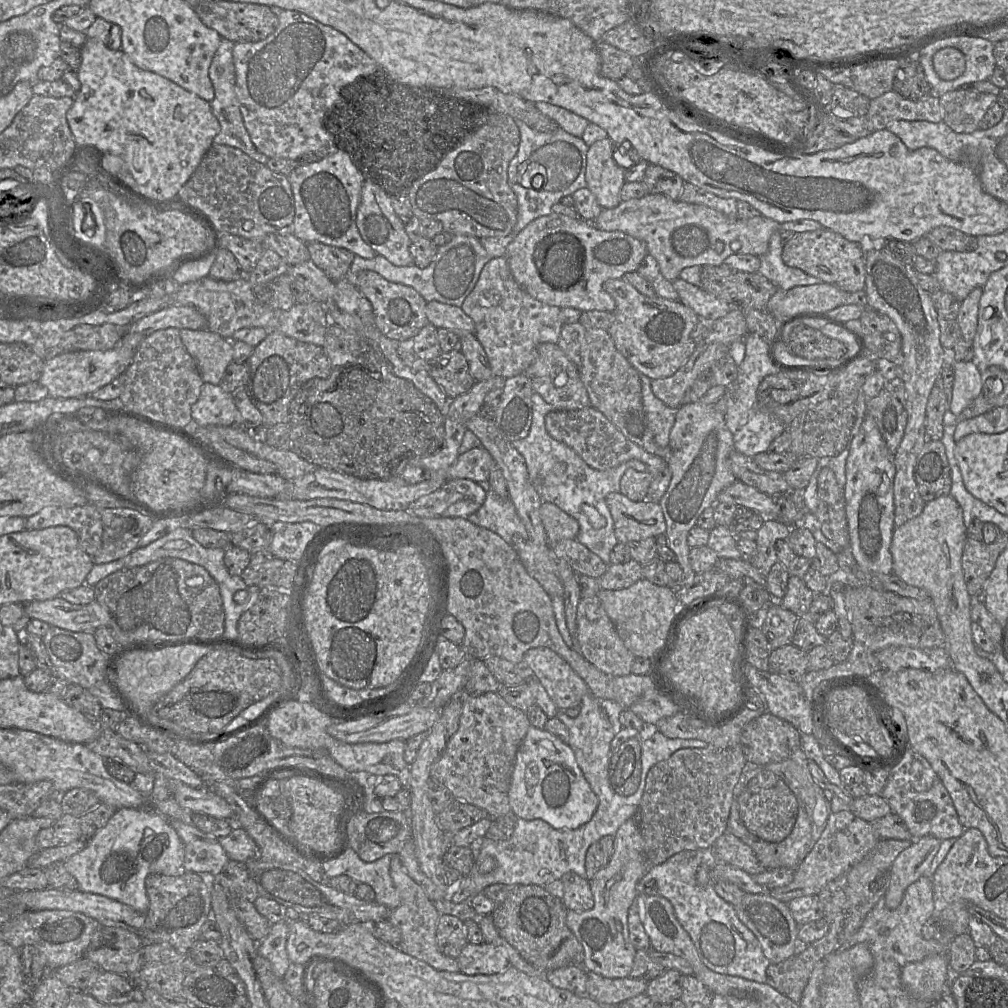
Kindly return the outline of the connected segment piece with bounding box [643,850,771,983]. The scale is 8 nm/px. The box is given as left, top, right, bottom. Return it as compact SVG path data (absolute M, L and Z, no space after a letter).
M703 850L681 851L646 872L643 884L648 888L648 883L651 880L656 881L658 894L668 899L673 905L678 921L691 937L698 955L705 966L717 973L739 976L758 983L766 983L766 970L771 962L764 955L756 936L740 921L733 905L725 901L715 892L713 884L705 886L697 884L696 872L702 861Z

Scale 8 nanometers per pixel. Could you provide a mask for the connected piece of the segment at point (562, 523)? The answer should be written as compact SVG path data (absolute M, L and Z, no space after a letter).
M542 502L540 518L549 546L561 540L575 539L579 533L578 521L553 503Z

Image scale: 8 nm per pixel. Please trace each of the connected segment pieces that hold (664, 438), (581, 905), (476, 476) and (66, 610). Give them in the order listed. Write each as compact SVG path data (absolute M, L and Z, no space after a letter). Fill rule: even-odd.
M640 374L640 382L643 407L654 440L658 446L667 447L678 409L668 407L653 394L651 379L646 375Z
M568 872L560 879L564 885L563 903L568 910L583 912L594 907L594 896L590 882L574 872Z
M475 447L459 454L456 461L447 470L447 481L453 479L470 479L475 482L487 481L496 462L483 447Z
M55 597L21 604L31 619L71 632L94 633L100 627L108 627L110 620L108 611L96 600L87 605L76 605Z

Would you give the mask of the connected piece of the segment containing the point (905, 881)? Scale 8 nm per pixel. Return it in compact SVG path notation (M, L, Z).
M924 836L914 839L912 845L896 857L890 871L890 883L884 896L888 909L896 909L908 886L927 873L940 844L941 840L938 838Z

